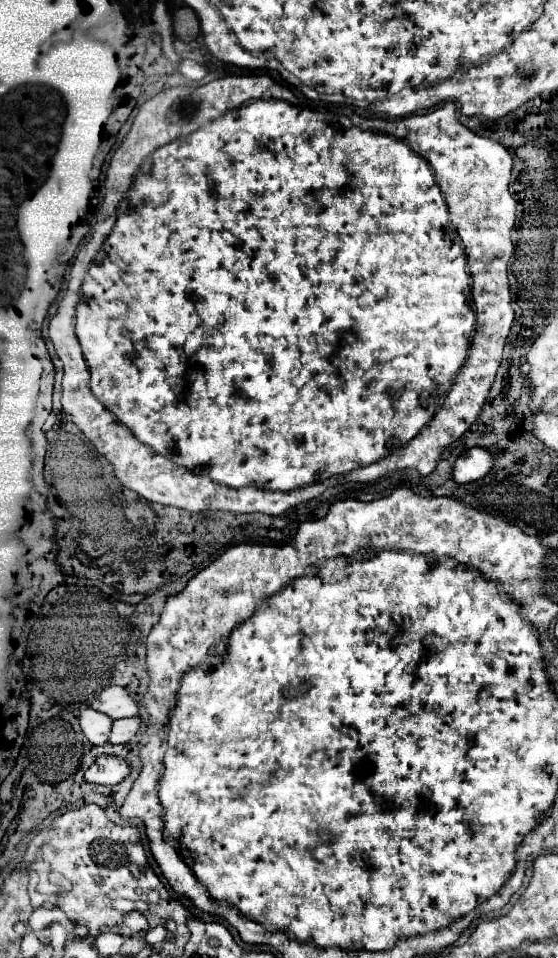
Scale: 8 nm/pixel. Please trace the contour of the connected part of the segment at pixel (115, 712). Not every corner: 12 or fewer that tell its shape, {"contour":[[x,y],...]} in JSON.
{"contour":[[123,687],[103,689],[91,707],[111,719],[139,715]]}

